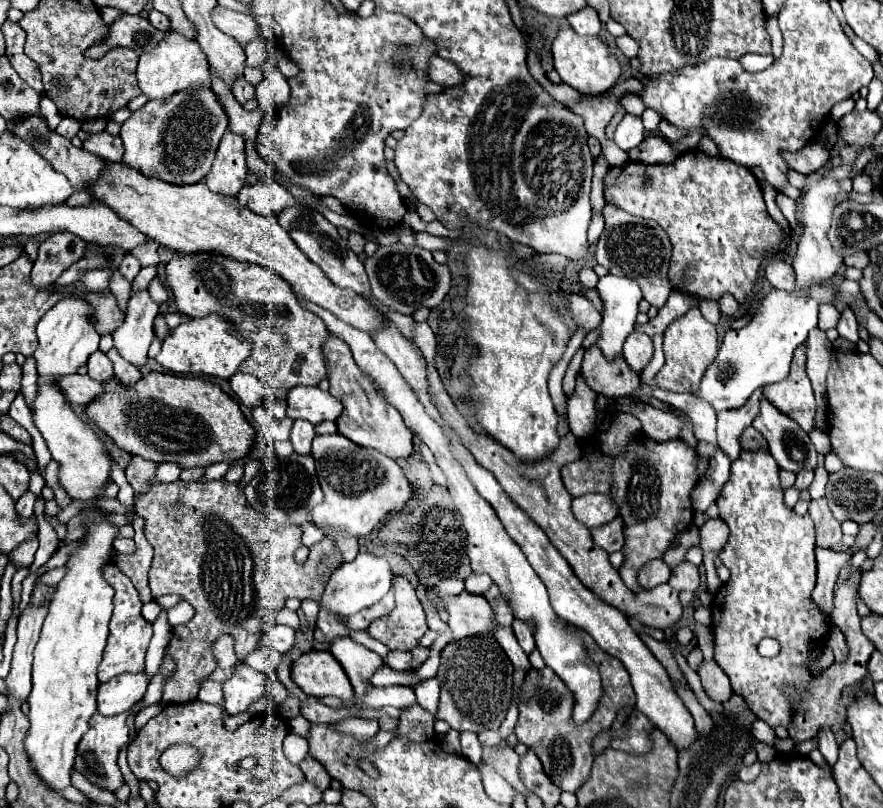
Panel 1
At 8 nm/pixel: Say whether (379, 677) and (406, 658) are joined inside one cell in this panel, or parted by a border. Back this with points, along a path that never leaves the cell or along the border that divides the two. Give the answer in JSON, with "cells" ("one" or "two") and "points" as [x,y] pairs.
{"cells":"two","points":[[383,664],[385,666],[390,667],[390,669],[393,669],[394,671],[406,672],[407,670],[410,670]]}

